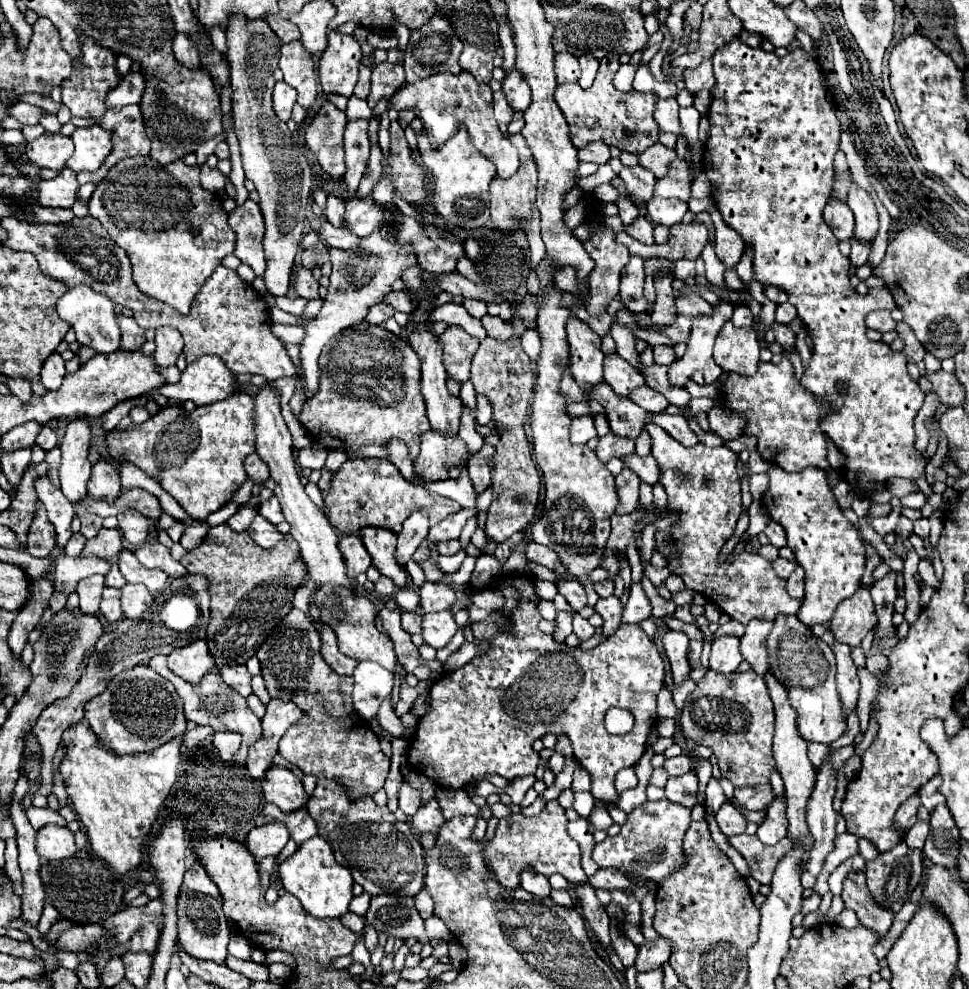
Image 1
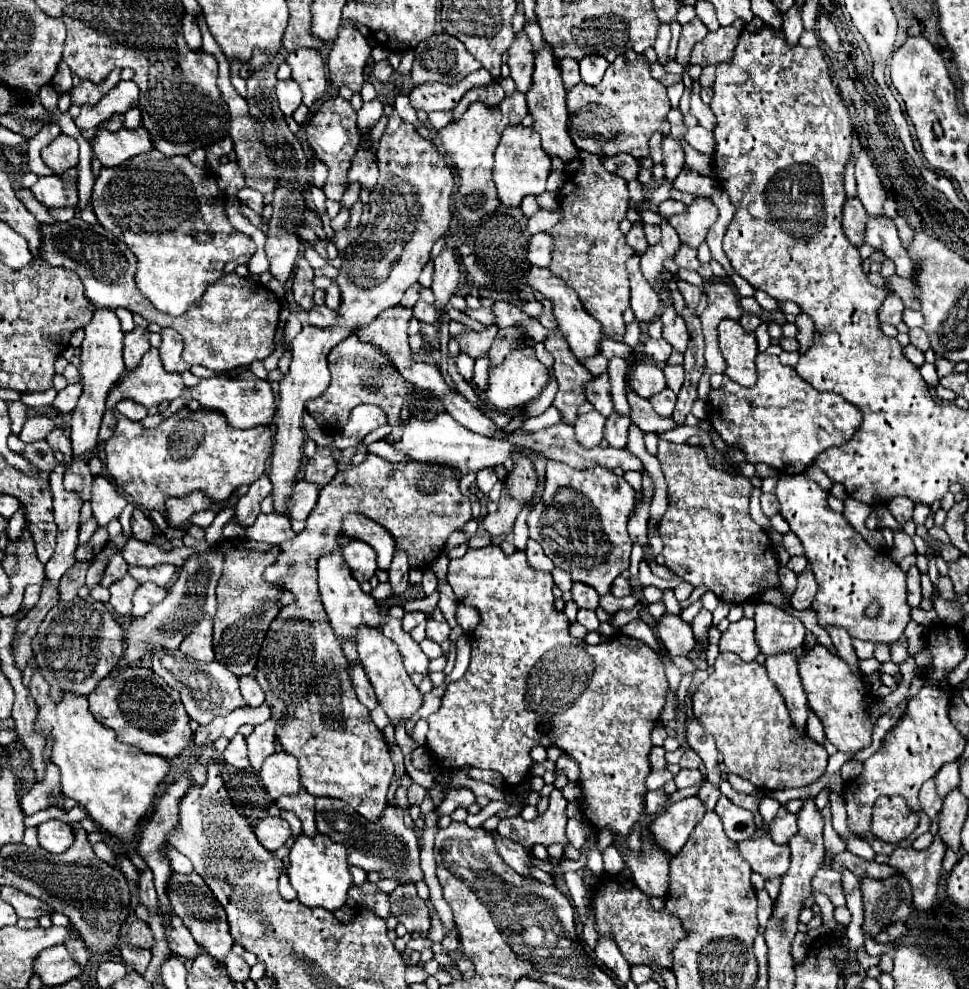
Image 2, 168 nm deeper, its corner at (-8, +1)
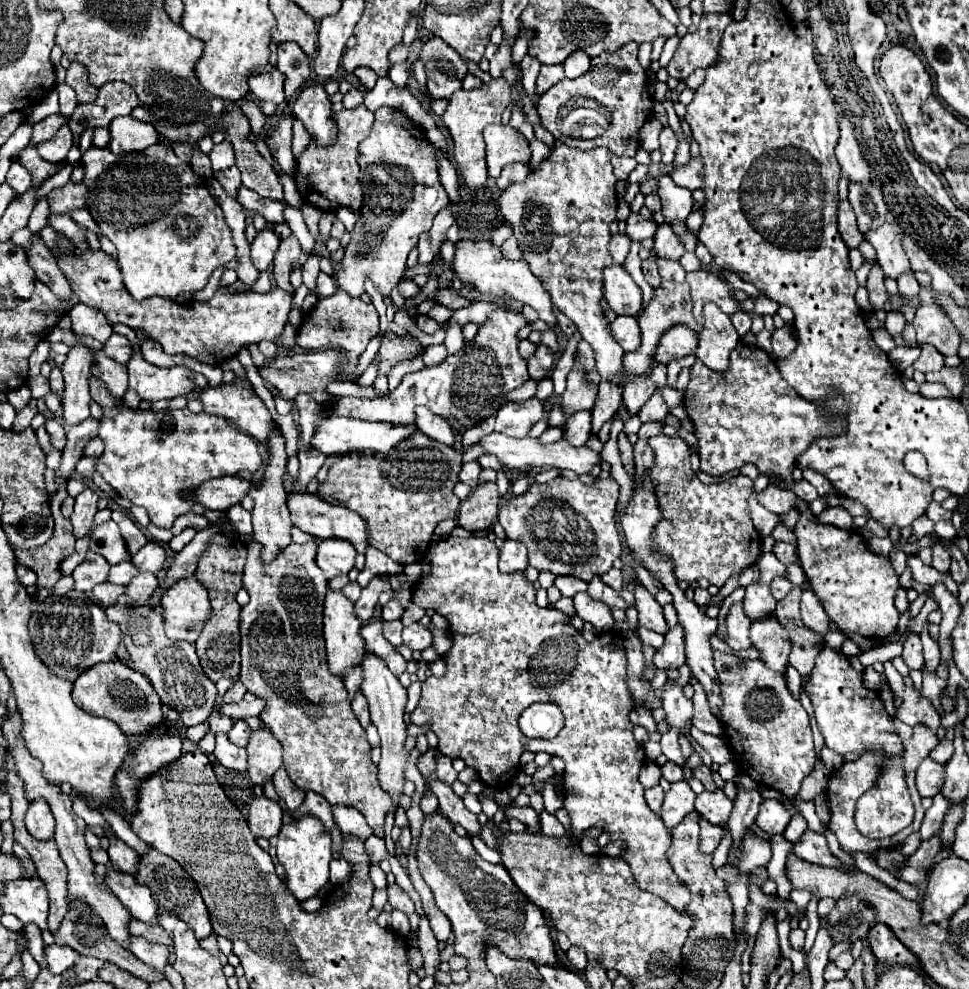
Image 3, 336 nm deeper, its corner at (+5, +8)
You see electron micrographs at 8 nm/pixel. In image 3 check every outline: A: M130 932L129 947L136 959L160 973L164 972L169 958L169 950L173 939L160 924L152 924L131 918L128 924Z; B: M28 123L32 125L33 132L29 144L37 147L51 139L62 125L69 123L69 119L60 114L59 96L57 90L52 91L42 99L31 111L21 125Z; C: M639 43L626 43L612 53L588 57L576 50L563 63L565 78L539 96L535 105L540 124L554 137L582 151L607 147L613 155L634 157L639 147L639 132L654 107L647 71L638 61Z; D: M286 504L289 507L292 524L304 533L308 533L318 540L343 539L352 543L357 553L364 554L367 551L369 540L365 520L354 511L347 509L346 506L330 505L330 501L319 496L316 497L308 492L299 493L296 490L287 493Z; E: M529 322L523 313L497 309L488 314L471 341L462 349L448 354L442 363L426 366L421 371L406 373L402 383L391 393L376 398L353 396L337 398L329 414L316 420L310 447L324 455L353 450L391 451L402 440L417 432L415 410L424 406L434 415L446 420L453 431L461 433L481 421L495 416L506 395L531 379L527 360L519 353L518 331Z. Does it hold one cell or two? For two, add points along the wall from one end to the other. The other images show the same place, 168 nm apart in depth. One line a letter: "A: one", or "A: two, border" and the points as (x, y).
A: two, border (130, 934), (140, 935), (147, 940), (164, 944), (167, 947)
B: two, border (59, 114), (49, 114), (32, 126)
C: two, border (591, 58), (588, 68), (582, 74), (575, 78), (565, 78)
D: one
E: two, border (329, 414), (371, 421), (414, 424)

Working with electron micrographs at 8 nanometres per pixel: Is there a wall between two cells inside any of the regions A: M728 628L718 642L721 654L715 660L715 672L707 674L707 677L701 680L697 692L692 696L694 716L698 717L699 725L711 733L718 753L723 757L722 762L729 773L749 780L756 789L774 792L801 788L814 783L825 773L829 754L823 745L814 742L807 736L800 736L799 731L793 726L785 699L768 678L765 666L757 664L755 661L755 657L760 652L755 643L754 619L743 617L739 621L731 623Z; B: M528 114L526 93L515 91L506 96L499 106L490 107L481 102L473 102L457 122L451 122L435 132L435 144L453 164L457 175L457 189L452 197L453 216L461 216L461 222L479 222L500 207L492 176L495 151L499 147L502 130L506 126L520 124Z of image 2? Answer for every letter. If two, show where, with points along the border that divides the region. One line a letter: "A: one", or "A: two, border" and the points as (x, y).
A: two, border (721, 653), (731, 651), (745, 661), (754, 661)
B: one

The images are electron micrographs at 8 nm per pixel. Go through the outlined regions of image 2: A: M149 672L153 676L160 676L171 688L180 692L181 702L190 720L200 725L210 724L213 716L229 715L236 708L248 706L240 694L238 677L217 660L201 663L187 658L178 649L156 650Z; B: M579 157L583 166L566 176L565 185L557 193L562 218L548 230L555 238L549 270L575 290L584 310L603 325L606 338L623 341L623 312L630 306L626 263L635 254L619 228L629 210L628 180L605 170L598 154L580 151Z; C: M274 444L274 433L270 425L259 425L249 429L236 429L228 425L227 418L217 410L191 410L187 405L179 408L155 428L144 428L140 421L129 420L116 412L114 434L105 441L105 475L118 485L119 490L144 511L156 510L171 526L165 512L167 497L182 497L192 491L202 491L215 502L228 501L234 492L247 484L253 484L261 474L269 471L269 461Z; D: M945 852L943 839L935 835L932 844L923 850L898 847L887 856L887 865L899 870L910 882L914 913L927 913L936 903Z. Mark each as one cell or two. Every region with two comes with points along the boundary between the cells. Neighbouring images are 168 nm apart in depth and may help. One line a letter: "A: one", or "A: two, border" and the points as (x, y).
A: one
B: one
C: one
D: one

